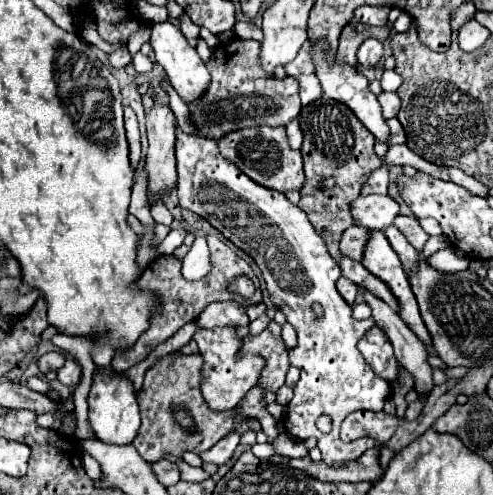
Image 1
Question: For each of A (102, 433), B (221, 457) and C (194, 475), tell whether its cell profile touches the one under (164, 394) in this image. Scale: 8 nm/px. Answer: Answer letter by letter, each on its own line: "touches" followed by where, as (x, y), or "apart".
A: touches (139, 415)
B: touches (207, 449)
C: touches (171, 454)

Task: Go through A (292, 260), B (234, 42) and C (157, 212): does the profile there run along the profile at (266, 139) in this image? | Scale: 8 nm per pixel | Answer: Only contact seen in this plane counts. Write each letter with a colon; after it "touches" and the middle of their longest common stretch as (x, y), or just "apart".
A: touches (244, 172)
B: touches (250, 127)
C: apart

